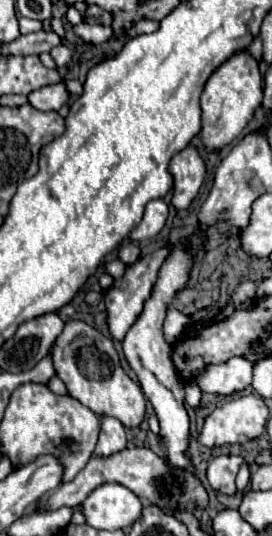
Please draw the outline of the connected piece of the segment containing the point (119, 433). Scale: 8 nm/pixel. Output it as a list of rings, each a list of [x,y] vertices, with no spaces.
[[[102,416],[100,418],[100,438],[96,444],[96,456],[110,456],[126,448],[126,428],[118,418]]]

